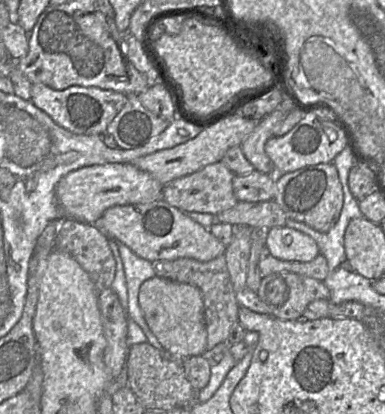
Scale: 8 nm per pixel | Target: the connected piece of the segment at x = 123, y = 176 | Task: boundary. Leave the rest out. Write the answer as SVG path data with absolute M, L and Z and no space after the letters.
M130 163L82 167L62 177L55 187L58 205L66 218L97 223L103 213L116 205L147 204L162 197L162 185L151 174Z

